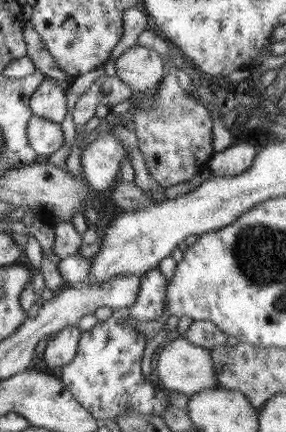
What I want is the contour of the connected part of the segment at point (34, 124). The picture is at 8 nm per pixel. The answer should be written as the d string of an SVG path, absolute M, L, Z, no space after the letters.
M33 116L27 125L27 138L37 155L52 155L64 145L61 124Z

